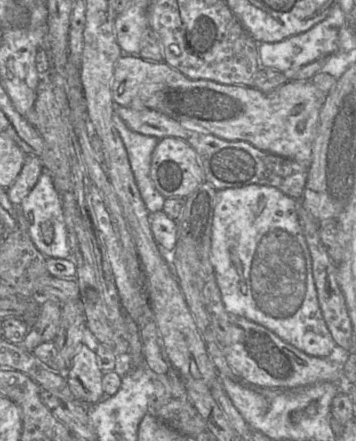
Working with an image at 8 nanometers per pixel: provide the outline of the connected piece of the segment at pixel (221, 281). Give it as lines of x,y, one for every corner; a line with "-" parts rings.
252,184
217,190
210,261
223,304
232,317
245,317
274,332
307,355
328,357
336,344
322,316
312,276
312,261
298,217
298,200
273,186

